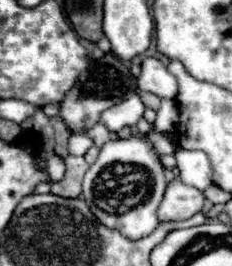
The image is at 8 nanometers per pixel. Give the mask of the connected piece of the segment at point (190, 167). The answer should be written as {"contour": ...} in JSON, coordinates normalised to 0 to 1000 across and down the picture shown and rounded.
{"contour":[[[763,568],[754,598],[763,598],[763,635],[772,635],[772,673],[797,695],[884,718],[918,688],[909,620],[875,568]]]}

